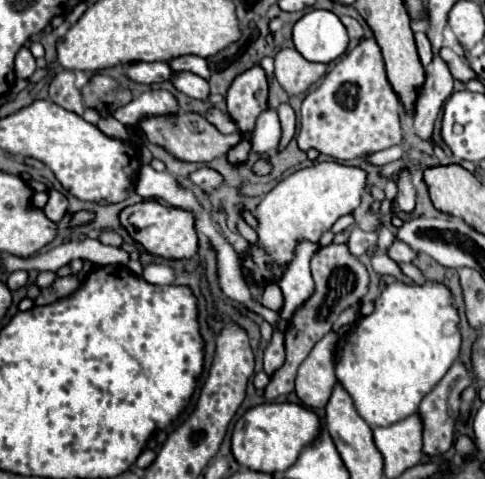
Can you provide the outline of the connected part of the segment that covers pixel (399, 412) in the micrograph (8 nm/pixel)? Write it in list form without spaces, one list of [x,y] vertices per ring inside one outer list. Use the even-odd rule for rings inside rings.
[[[401,282],[389,284],[381,296],[375,300],[375,312],[363,318],[357,318],[357,324],[351,324],[351,330],[339,340],[337,354],[337,378],[345,390],[355,400],[359,416],[371,426],[391,426],[397,420],[407,418],[417,412],[423,396],[445,376],[459,354],[461,334],[459,334],[459,316],[451,304],[451,292],[443,284],[425,284],[425,286],[407,286]]]

